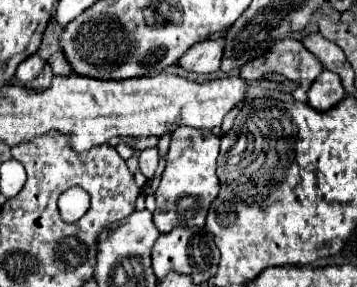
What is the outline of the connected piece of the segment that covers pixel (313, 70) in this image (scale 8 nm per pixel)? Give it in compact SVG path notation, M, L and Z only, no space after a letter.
M294 37L282 39L280 43L276 43L276 45L272 47L272 51L270 51L264 59L256 59L256 61L252 61L252 63L248 63L248 65L242 67L240 77L242 77L247 86L247 98L225 115L220 127L222 135L225 135L232 128L238 111L240 111L246 103L250 102L257 96L270 97L269 91L261 88L256 83L256 79L260 79L260 77L270 77L272 73L278 73L278 75L282 75L282 77L286 77L286 79L290 79L290 81L296 83L296 89L294 89L294 93L292 93L294 99L300 102L307 102L308 89L310 88L310 85L312 85L312 81L315 81L316 77L318 77L322 71L324 71L322 63L320 63L320 61L316 59L316 55L312 55L312 53L310 53L310 51L298 41L298 39L294 39Z

